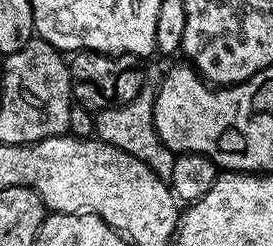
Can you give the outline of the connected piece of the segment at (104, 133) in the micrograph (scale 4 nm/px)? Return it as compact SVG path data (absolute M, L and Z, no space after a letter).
M156 64L147 65L145 69L146 81L135 98L119 109L108 109L95 113L94 134L97 139L108 145L117 146L118 149L134 155L134 158L138 158L139 161L146 162L154 174L158 174L163 181L168 182L171 171L174 170L176 156L161 142L153 122L153 106L156 101L157 85L162 81L163 73L163 67L160 68Z

